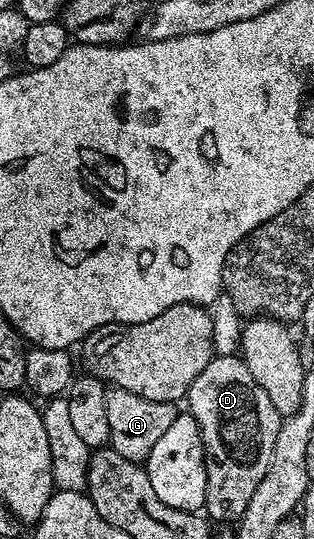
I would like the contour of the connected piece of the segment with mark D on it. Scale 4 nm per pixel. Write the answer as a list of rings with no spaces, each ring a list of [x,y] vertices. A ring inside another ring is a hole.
[[[216,355],[214,360],[197,374],[193,386],[185,397],[189,414],[203,430],[203,449],[207,455],[207,485],[205,486],[205,512],[212,521],[237,522],[253,498],[253,490],[269,462],[273,462],[273,446],[277,446],[277,434],[281,417],[277,406],[257,386],[249,366],[238,355]]]

